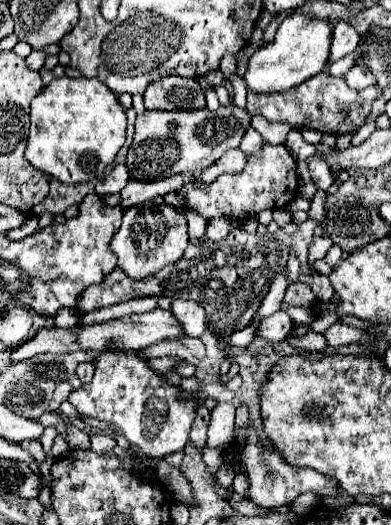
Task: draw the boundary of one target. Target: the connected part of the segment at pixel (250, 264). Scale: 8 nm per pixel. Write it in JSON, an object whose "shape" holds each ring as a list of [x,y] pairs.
{"shape":[[[236,227],[228,233],[226,239],[216,241],[198,257],[180,259],[180,263],[172,263],[148,279],[132,279],[120,273],[116,267],[100,285],[92,285],[82,293],[80,311],[88,313],[150,295],[192,299],[204,307],[208,331],[214,337],[228,339],[234,331],[240,331],[252,323],[274,275],[286,265],[286,261],[288,247],[282,241],[274,239],[272,235],[250,235],[244,229]]]}

